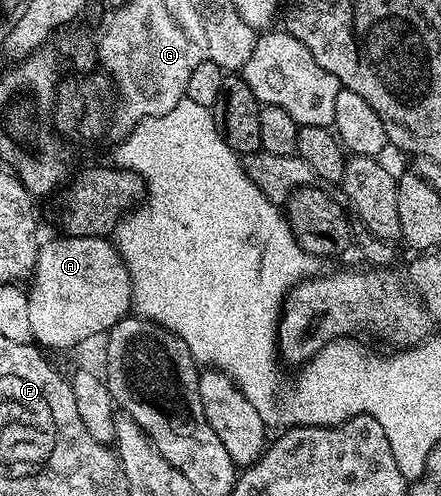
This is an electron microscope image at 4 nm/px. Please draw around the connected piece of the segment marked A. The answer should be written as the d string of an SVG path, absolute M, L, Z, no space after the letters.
M62 237L52 243L44 242L35 262L31 292L27 295L27 319L31 322L30 338L40 348L75 347L94 335L106 336L112 327L128 318L132 310L131 278L125 261L119 256L119 248L107 237Z

